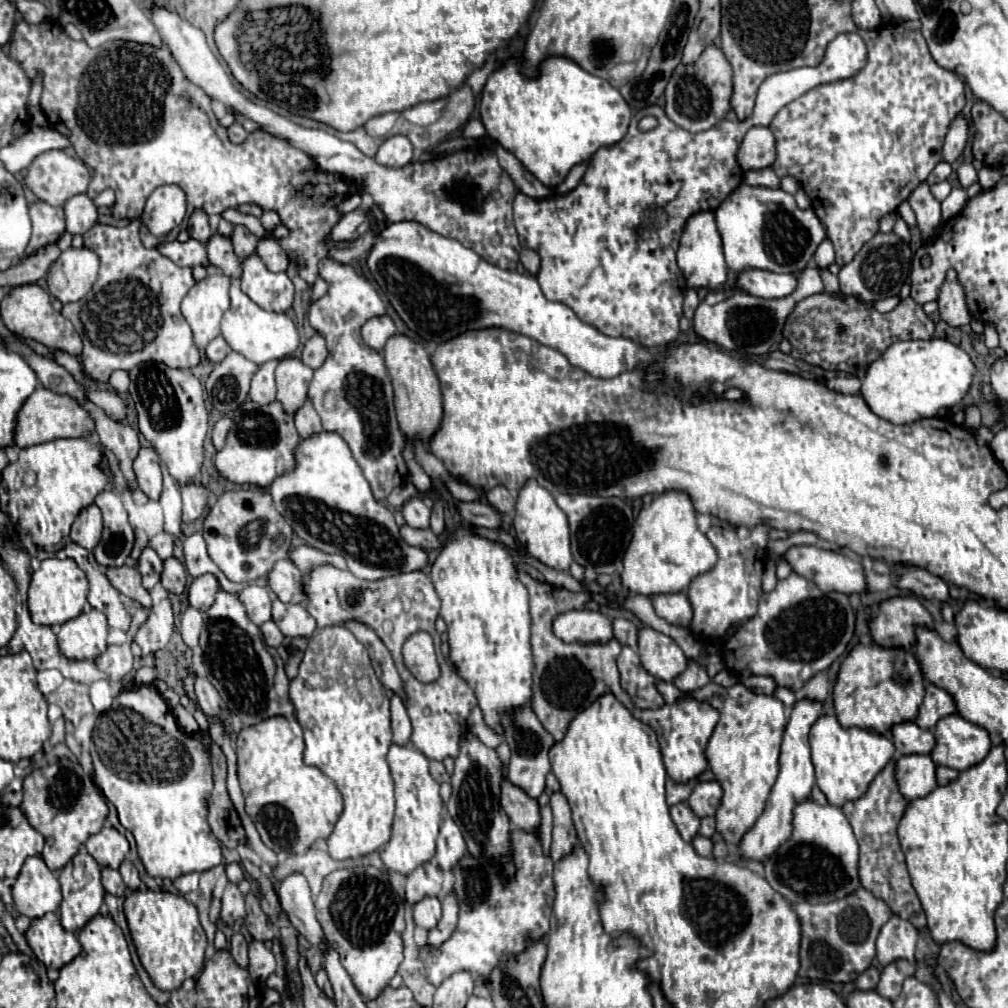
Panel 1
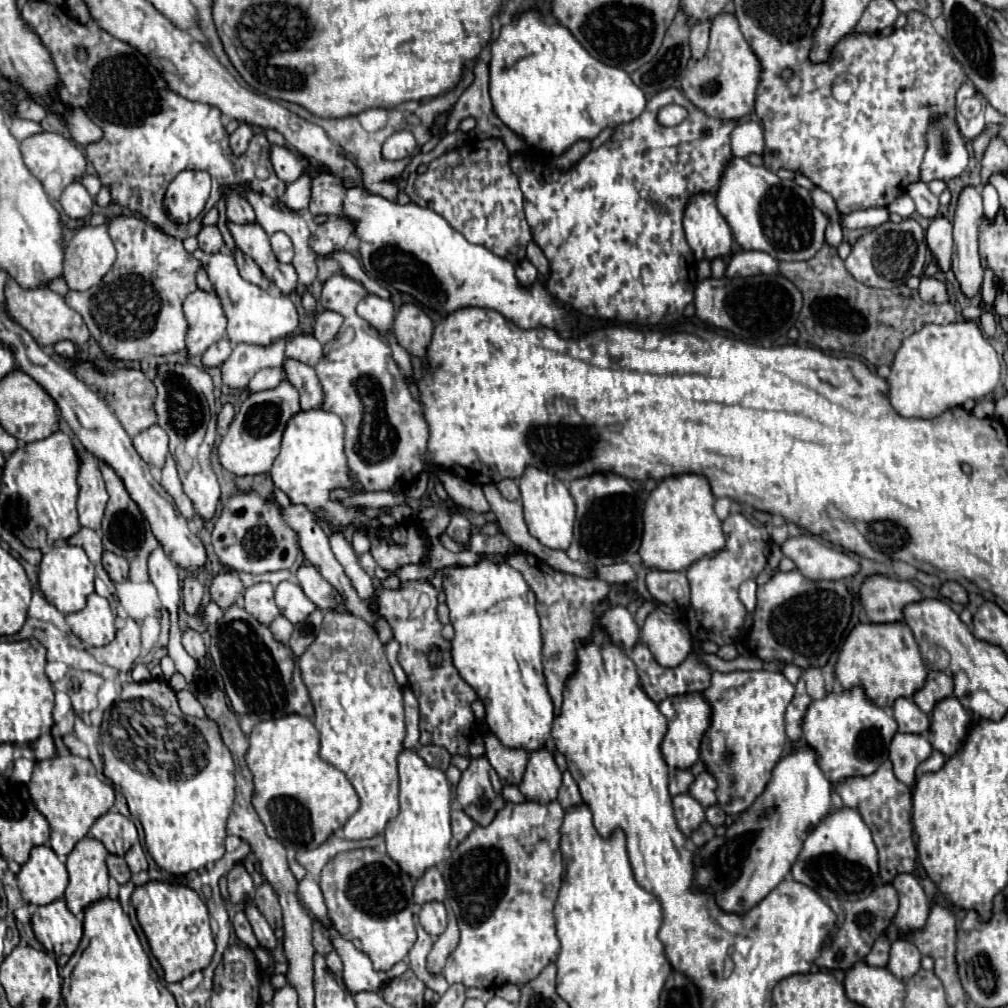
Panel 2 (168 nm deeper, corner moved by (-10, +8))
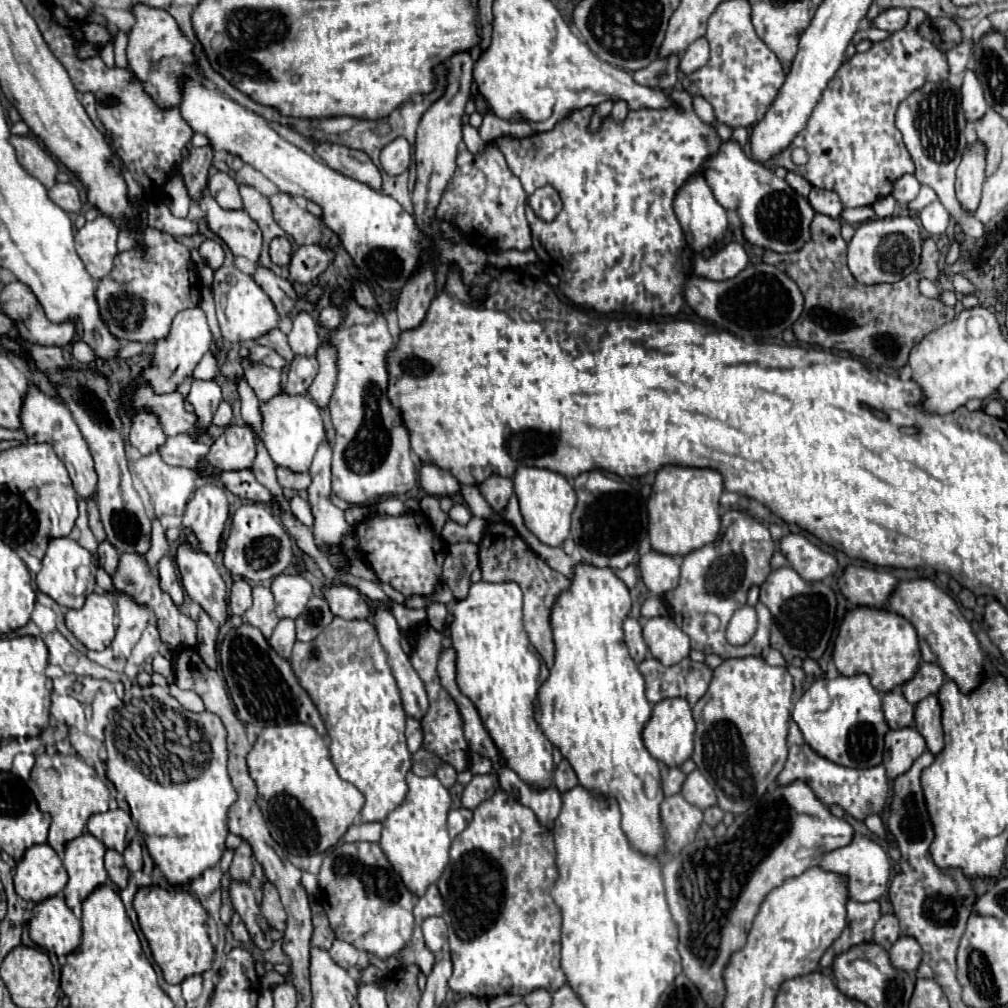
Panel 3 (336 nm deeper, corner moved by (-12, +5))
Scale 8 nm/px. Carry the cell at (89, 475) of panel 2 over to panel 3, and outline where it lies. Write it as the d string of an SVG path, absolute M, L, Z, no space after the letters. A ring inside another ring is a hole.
M29 383L29 391L27 397L23 401L23 409L21 409L21 423L23 423L23 431L29 437L35 437L37 443L49 443L53 445L57 457L65 463L69 477L73 481L73 487L77 491L77 499L89 501L95 499L97 495L97 473L93 467L93 457L89 453L89 447L75 423L75 419L71 417L71 411L61 405L57 399L51 399L49 395L45 395L43 391L39 391L33 383Z

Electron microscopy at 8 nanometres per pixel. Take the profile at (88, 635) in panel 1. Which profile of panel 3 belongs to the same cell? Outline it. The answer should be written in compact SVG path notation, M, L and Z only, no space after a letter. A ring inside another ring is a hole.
M91 593L81 609L65 613L65 623L87 649L103 651L115 635L115 607L107 595Z

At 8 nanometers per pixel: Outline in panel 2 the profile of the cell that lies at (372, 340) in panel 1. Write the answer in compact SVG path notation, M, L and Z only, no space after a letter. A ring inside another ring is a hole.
M367 294L357 304L359 316L363 316L373 328L379 328L379 332L389 332L395 316L395 308L391 300L383 300L375 294Z

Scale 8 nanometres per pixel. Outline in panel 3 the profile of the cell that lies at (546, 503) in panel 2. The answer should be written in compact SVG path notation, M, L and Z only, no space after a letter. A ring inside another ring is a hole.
M517 467L515 477L515 495L519 499L521 515L525 519L525 527L545 545L561 547L571 529L571 513L575 509L577 497L567 479L555 471L539 469L539 467Z

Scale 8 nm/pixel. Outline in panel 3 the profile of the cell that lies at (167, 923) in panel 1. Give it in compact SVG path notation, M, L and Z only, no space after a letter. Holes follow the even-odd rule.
M157 885L141 887L133 907L139 917L141 931L151 947L155 963L161 967L167 983L181 983L185 977L203 973L211 967L215 949L207 937L207 911L199 899L187 891L167 891Z

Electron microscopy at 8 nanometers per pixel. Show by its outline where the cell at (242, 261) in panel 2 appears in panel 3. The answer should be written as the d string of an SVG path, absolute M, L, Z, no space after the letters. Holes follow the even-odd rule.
M257 267L253 279L271 297L279 315L287 315L293 309L297 295L295 295L295 289L289 279L279 277L271 269L265 269L265 267Z

